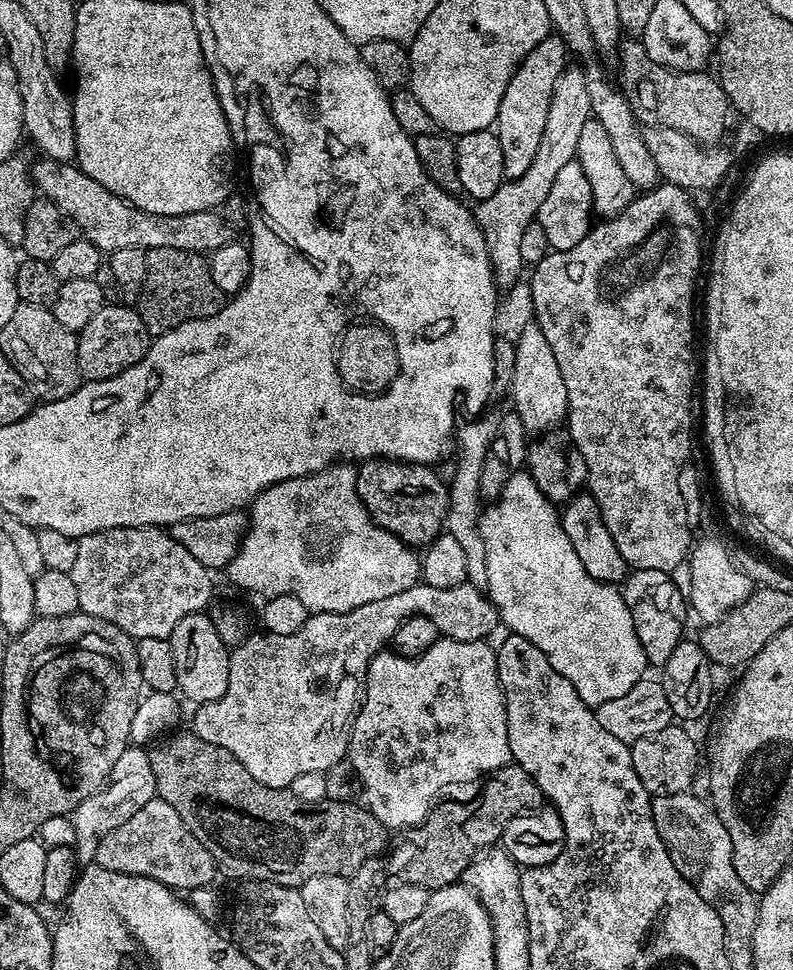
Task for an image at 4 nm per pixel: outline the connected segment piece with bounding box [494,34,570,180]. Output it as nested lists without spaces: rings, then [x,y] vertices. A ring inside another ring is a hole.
[[[550,34],[518,66],[514,78],[506,86],[506,94],[502,94],[502,102],[498,106],[498,114],[494,131],[498,142],[502,142],[502,162],[504,174],[508,180],[517,180],[530,170],[530,162],[534,162],[534,154],[538,154],[538,145],[542,142],[542,130],[546,130],[546,113],[550,110],[550,98],[558,78],[563,76],[566,61],[570,53],[561,36]]]

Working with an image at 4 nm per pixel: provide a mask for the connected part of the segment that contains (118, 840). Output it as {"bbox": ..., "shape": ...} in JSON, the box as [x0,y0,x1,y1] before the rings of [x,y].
{"bbox":[94,798,218,890],"shape":[[[159,798],[146,802],[138,814],[122,822],[118,830],[110,830],[110,834],[98,842],[94,864],[118,874],[154,878],[154,882],[162,882],[173,890],[206,888],[218,876],[216,859],[210,850],[206,850],[206,846],[190,834],[186,822],[178,818],[178,810],[174,810],[170,802]]]}

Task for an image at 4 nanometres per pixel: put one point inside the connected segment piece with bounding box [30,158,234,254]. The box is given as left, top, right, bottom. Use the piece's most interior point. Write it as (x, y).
(102, 217)

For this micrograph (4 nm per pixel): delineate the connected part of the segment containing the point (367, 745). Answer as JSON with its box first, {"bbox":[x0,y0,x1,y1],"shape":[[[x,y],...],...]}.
{"bbox":[347,638,512,830],"shape":[[[441,638],[437,644],[430,646],[426,654],[421,656],[400,656],[395,650],[385,650],[379,652],[370,662],[368,667],[368,677],[364,679],[364,691],[360,702],[360,708],[356,711],[356,717],[352,723],[352,733],[348,743],[347,763],[352,763],[352,768],[356,771],[356,776],[360,779],[360,788],[364,791],[362,803],[382,826],[389,830],[407,830],[415,828],[425,820],[437,803],[439,794],[443,788],[448,788],[451,784],[468,784],[471,780],[479,781],[487,777],[488,773],[506,766],[512,760],[510,750],[510,738],[506,734],[506,706],[504,705],[504,695],[500,693],[500,683],[498,682],[498,670],[496,669],[496,648],[491,643],[483,640],[474,642],[458,642]]]}

